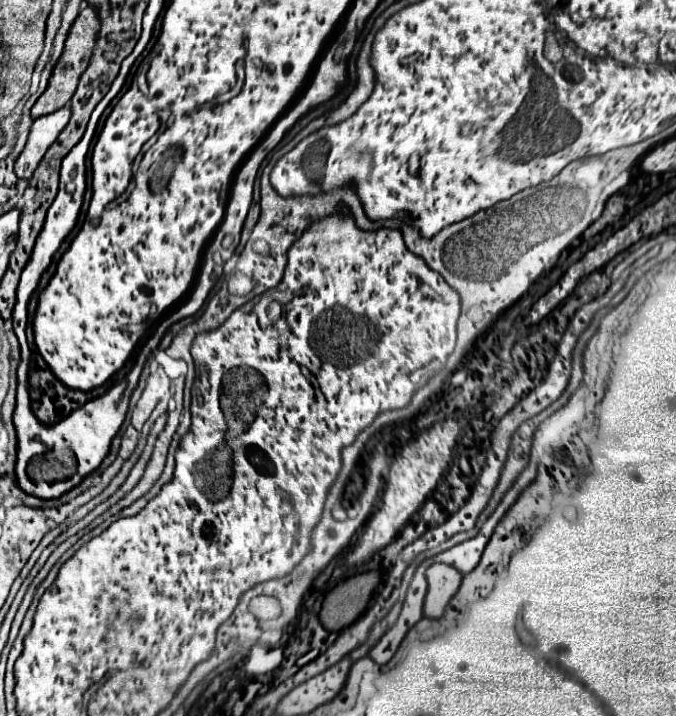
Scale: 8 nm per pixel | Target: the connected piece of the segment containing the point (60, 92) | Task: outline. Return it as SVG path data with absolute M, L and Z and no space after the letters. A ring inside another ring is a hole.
M87 6L75 20L67 40L65 40L65 50L63 50L63 56L59 58L57 66L53 68L53 74L51 74L51 80L49 80L49 86L47 90L41 94L41 98L37 100L37 104L33 106L31 114L33 118L39 118L43 114L51 114L55 110L59 110L61 106L65 106L69 102L69 98L73 98L73 90L77 90L77 82L81 78L81 74L85 72L85 66L89 66L89 58L93 54L93 46L97 42L97 30L101 28L101 18L97 18L97 10L95 6Z

